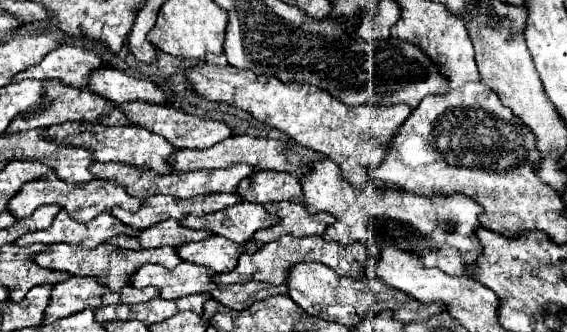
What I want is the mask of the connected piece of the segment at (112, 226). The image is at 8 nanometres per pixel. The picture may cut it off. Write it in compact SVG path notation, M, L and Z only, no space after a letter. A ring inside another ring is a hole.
M60 210L56 214L54 222L50 224L50 228L38 230L32 234L24 234L22 238L16 240L16 244L18 246L30 246L34 242L42 242L42 244L64 242L64 244L82 246L82 248L96 248L106 238L112 238L118 234L138 234L138 232L140 230L132 230L130 226L124 226L110 212L96 216L88 224L78 224L78 222L70 220L68 214L64 214L64 210Z

